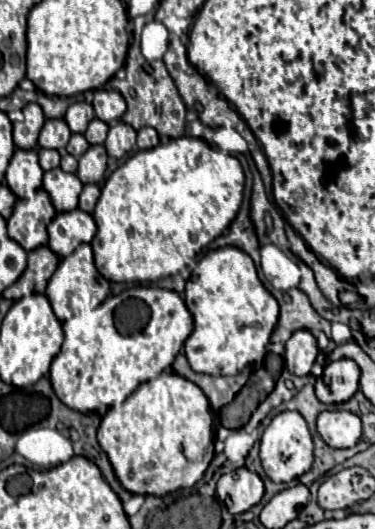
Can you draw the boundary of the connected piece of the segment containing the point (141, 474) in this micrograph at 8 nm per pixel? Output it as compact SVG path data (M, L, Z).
M166 371L154 381L142 383L122 405L112 407L104 415L98 427L98 443L108 455L112 469L126 491L136 495L164 497L170 491L192 487L208 469L214 457L214 433L210 413L210 403L198 385L182 379L172 371Z

